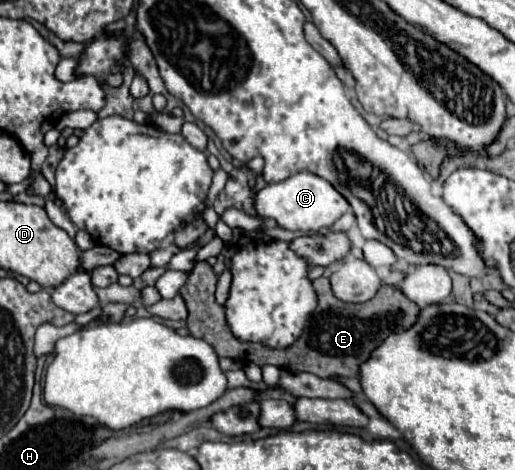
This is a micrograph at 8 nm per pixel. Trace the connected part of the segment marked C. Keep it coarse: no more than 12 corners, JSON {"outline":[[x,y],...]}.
{"outline":[[301,172],[255,196],[257,216],[321,230],[351,210],[325,178]]}

